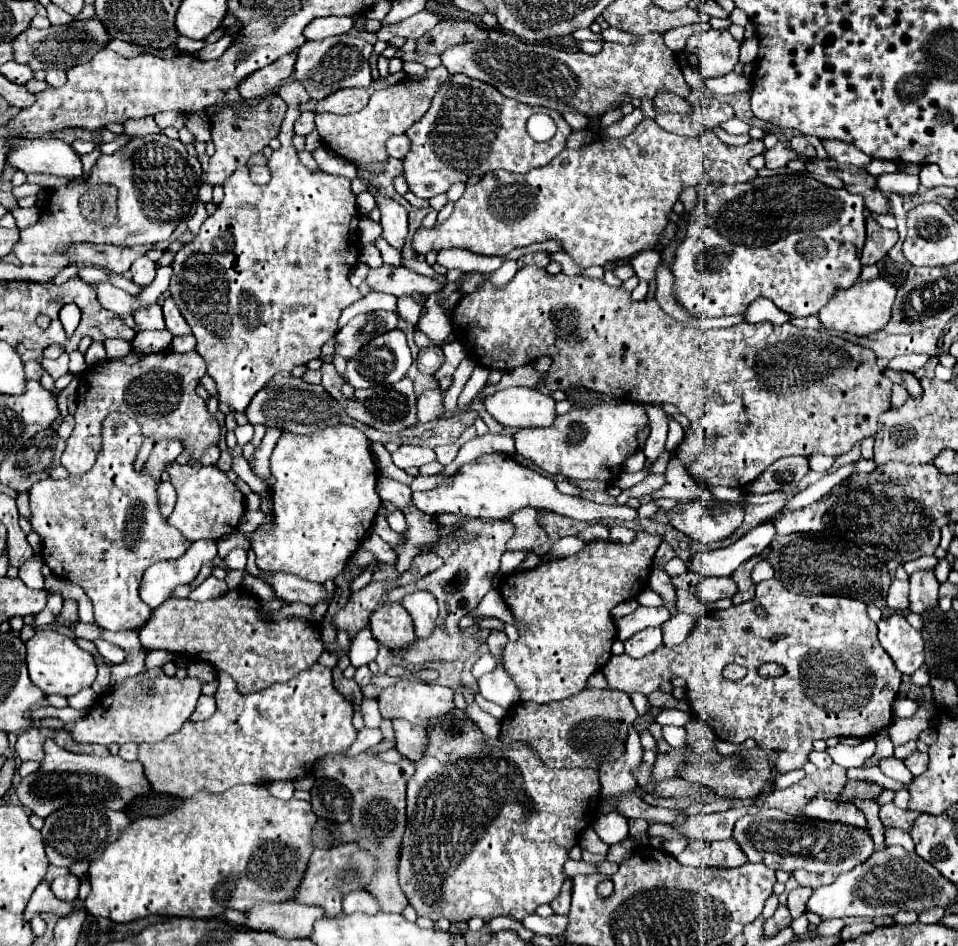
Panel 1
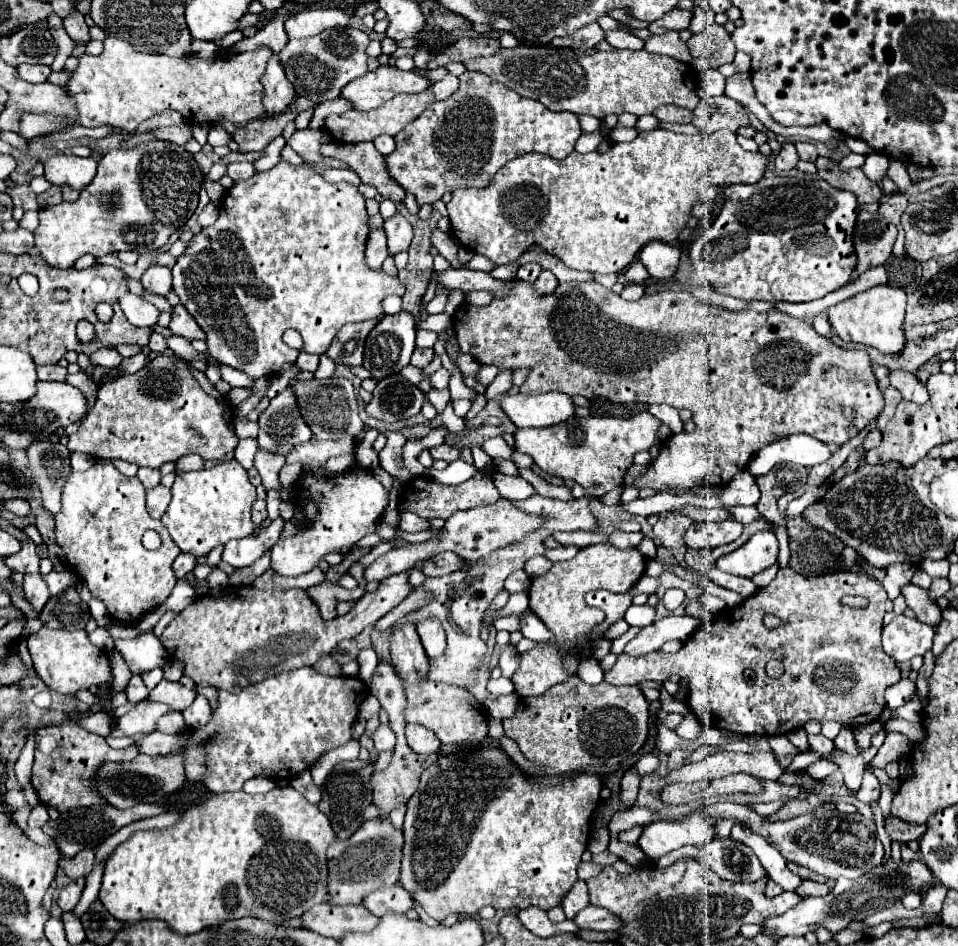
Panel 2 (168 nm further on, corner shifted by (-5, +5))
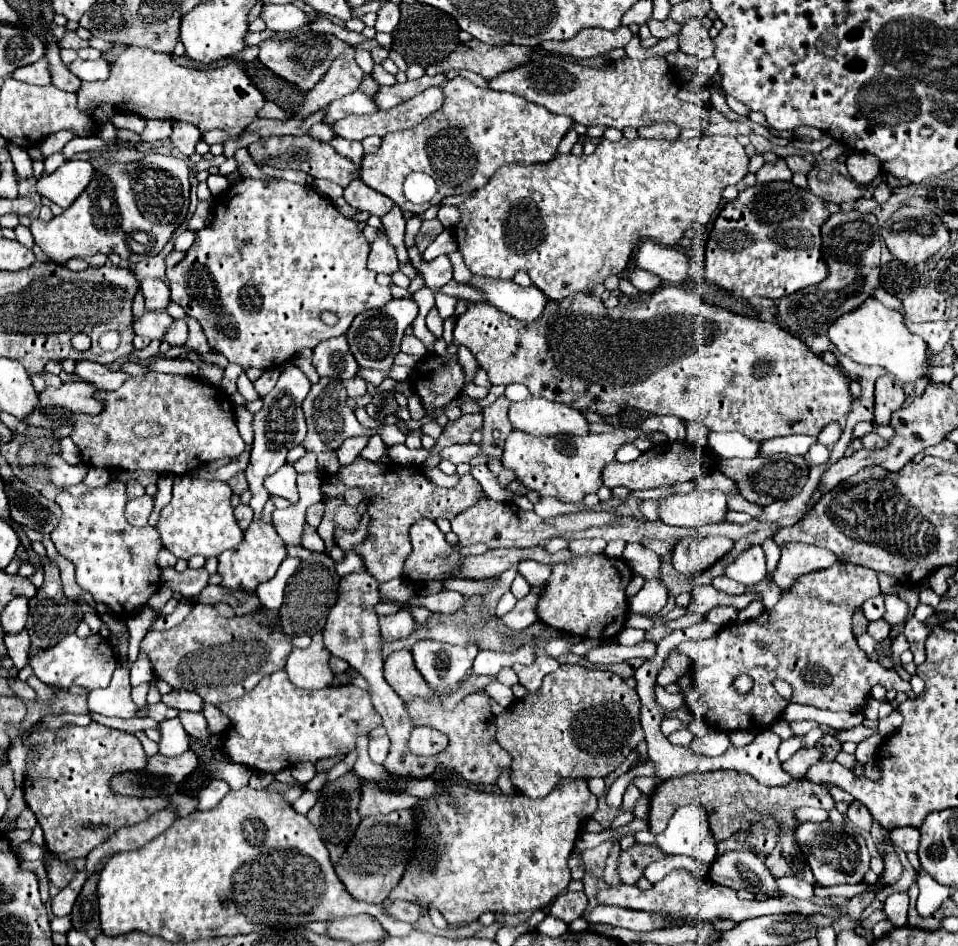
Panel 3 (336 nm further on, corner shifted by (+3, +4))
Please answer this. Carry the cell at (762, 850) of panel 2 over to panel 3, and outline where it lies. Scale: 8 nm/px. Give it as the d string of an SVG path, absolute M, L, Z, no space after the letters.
M776 879L778 883L778 889L784 893L784 895L794 895L798 899L812 899L814 893L812 893L812 885L806 883L806 881L800 881L800 879Z

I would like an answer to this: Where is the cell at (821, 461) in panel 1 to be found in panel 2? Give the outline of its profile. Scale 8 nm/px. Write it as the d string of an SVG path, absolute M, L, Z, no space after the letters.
M790 434L758 450L752 462L748 462L746 470L752 476L762 476L776 464L792 462L802 466L816 466L826 462L828 458L830 458L830 448L824 442L808 434Z

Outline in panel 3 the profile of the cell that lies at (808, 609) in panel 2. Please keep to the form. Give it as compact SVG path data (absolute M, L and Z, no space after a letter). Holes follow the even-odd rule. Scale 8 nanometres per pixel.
M836 563L836 565L828 567L828 569L820 569L820 571L814 571L814 573L808 573L808 575L798 577L794 585L790 585L790 587L786 587L786 589L780 591L780 601L778 601L772 609L766 609L766 611L764 611L760 617L756 617L754 621L746 621L746 623L738 623L738 621L726 623L726 625L722 625L722 629L720 629L714 637L710 637L710 639L684 641L684 643L680 643L680 645L676 647L676 651L678 651L680 655L690 657L690 661L692 661L692 671L694 671L692 689L686 693L686 705L688 705L690 711L692 711L700 721L704 721L710 729L716 729L716 731L720 729L720 731L752 731L752 733L760 733L760 731L770 729L770 727L782 717L782 713L784 713L784 709L786 709L788 703L802 703L802 705L812 705L812 707L828 709L828 711L858 713L858 711L864 709L864 705L866 705L866 701L868 701L868 695L870 695L870 689L872 689L874 685L884 685L886 689L894 689L894 691L904 691L904 693L908 693L908 691L910 691L910 683L906 683L904 679L900 679L900 675L898 675L894 669L884 669L878 661L872 661L872 659L856 645L856 635L854 635L854 631L852 631L852 617L854 617L854 611L856 611L864 601L868 601L868 599L872 599L872 597L876 597L876 595L880 595L876 571L872 571L872 569L868 569L868 567L862 567L862 565ZM742 673L744 673L744 675L750 675L750 677L754 679L754 687L752 687L752 691L746 693L746 695L736 693L736 689L732 687L734 677L736 677L736 675L742 675ZM774 679L784 679L786 683L792 685L794 695L792 695L790 701L782 699L782 697L776 693L776 689L774 689L774 685L772 685Z

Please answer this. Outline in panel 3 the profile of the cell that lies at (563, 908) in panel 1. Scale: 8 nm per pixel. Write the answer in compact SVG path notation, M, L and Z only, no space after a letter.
M566 891L550 905L550 915L570 923L570 921L582 917L586 905L588 905L588 901L586 901L584 891L574 891L574 893Z

